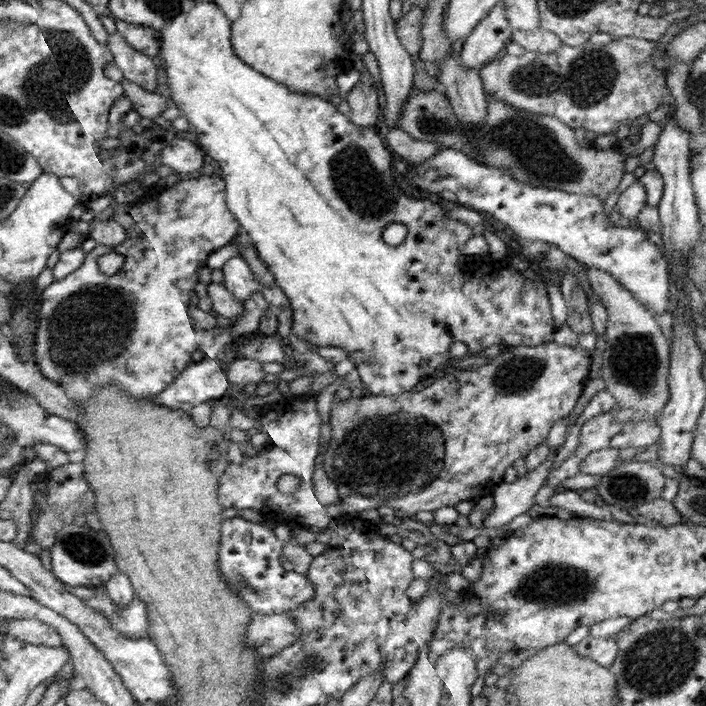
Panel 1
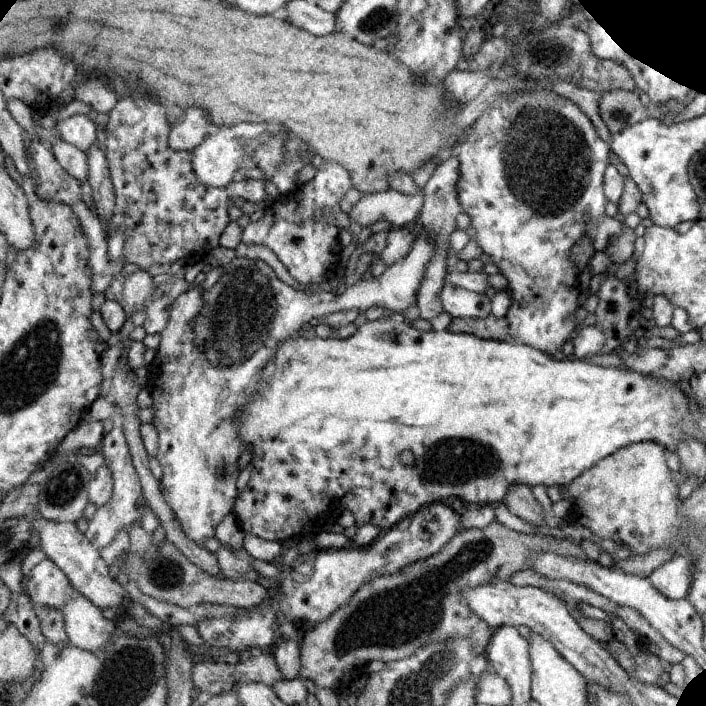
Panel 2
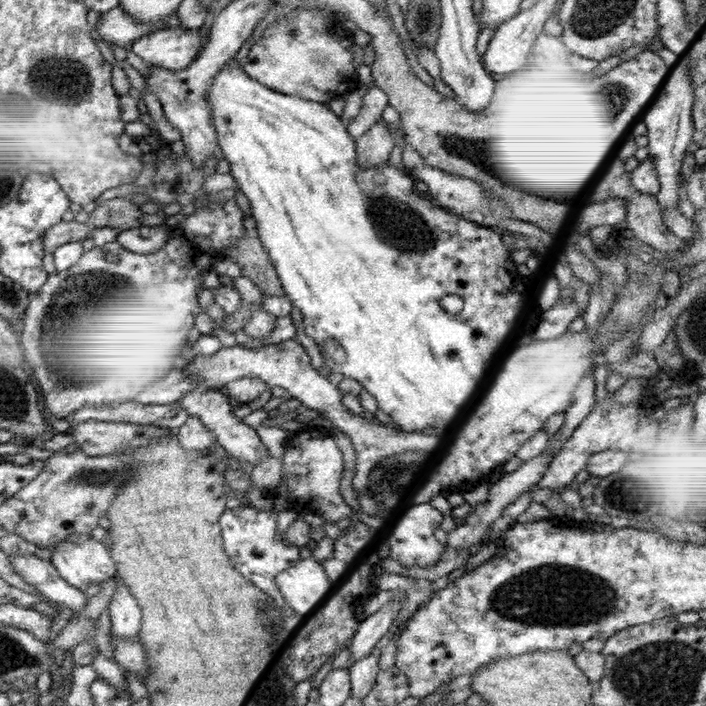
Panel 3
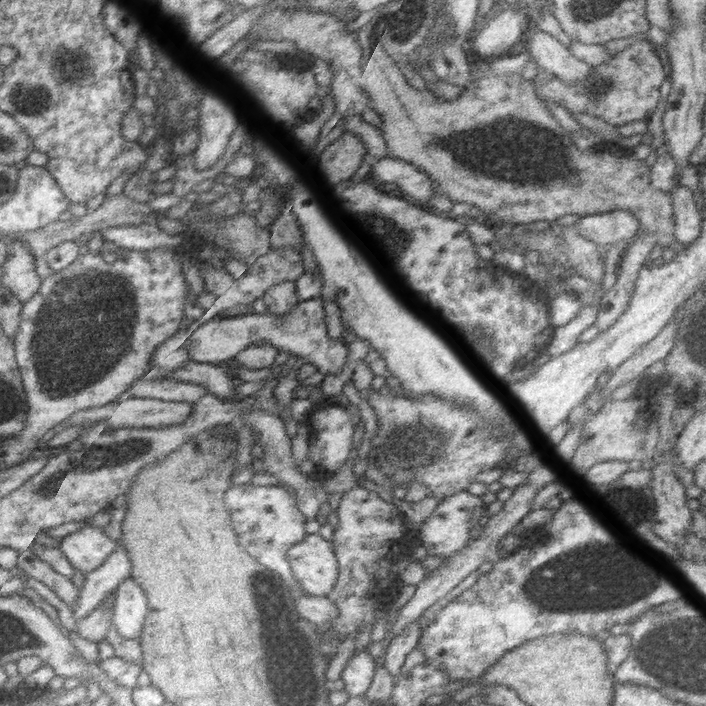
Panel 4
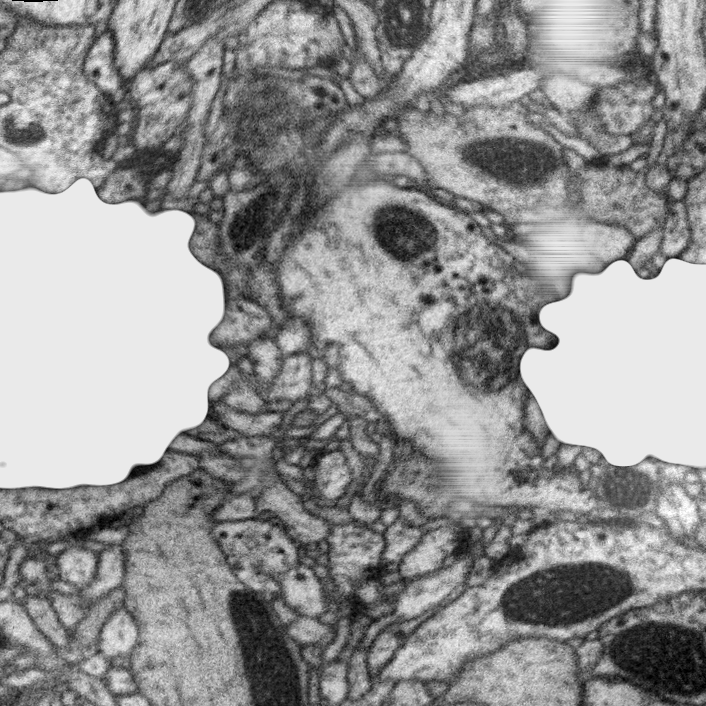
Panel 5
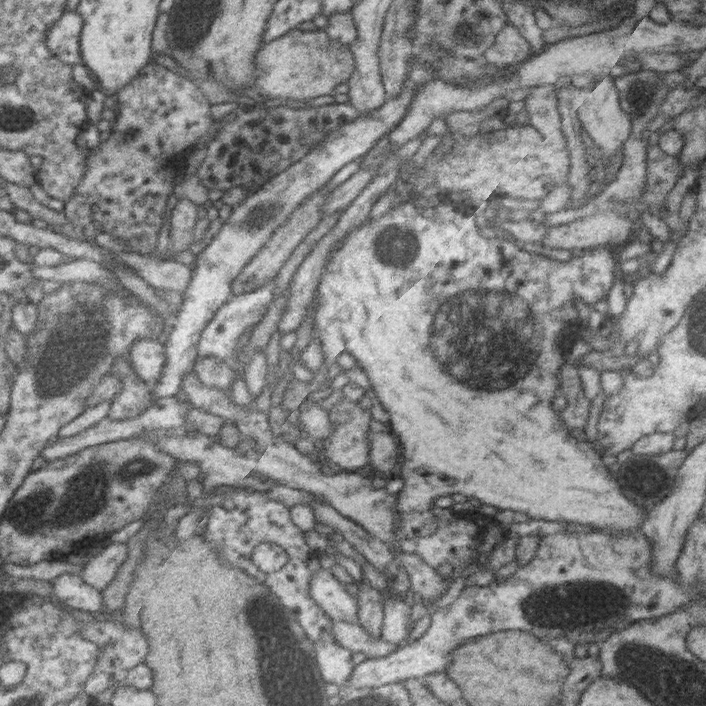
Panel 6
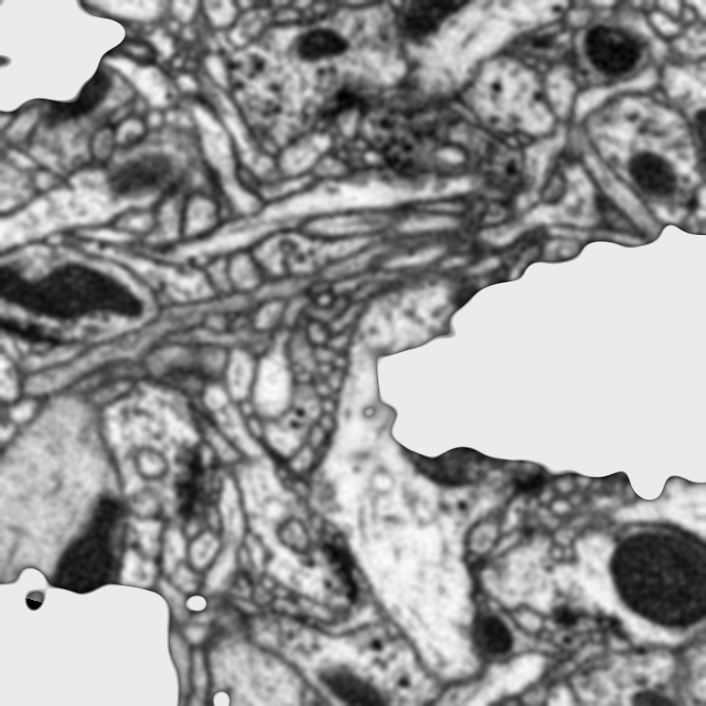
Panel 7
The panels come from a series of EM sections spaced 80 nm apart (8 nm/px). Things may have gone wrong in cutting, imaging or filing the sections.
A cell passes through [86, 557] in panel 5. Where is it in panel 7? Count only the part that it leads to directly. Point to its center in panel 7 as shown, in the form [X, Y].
[5, 378]

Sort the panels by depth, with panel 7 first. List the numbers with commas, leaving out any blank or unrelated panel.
7, 6, 5, 4, 3, 2, 1

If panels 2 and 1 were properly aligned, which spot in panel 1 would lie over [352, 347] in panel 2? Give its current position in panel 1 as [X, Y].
[341, 345]

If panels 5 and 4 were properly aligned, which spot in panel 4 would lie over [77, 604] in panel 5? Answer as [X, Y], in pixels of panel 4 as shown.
[85, 594]

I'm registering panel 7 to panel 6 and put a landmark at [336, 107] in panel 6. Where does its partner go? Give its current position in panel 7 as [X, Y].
[506, 148]

